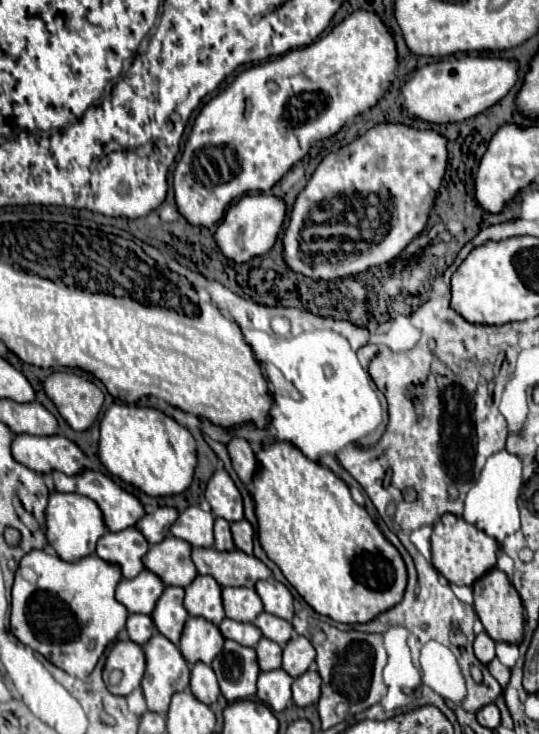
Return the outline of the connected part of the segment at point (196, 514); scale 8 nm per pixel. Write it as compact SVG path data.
M189 506L171 526L171 534L181 540L187 540L191 546L213 548L213 522L215 516L211 512L203 512L199 506Z

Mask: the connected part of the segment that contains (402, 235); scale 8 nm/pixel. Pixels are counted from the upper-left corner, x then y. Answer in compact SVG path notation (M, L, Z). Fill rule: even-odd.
M379 124L371 128L367 134L357 138L355 142L331 152L321 160L317 170L313 172L307 186L297 194L293 202L293 210L289 216L289 226L283 234L283 260L289 270L309 276L313 280L337 280L347 278L359 272L365 272L371 266L381 266L393 260L427 224L429 212L433 208L435 194L443 180L447 168L447 140L435 130L417 130L403 124ZM377 194L379 198L391 198L395 204L395 220L393 220L393 236L385 236L379 244L371 246L367 252L351 254L349 258L331 264L311 264L303 260L299 252L299 232L305 228L309 220L311 208L333 198L333 196L369 196Z

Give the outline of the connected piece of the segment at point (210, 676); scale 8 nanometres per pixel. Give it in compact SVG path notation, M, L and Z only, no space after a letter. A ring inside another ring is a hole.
M195 662L191 666L191 692L197 700L201 700L207 706L217 702L219 684L217 684L217 676L211 666L203 662Z

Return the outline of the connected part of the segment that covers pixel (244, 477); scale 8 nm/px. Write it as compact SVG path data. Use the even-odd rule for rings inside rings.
M233 438L227 444L227 450L229 450L229 456L233 460L233 468L235 468L237 476L241 478L243 484L251 486L255 470L257 470L257 458L255 458L251 444L243 438Z

